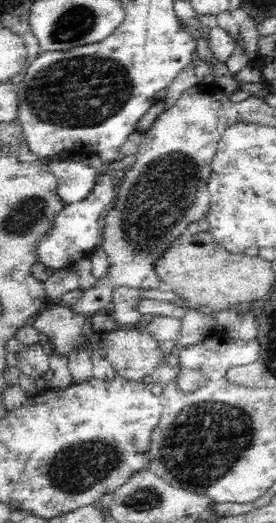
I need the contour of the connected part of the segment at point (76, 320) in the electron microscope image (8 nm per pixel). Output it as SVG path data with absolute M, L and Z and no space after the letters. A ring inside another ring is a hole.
M48 302L31 323L36 329L51 337L57 350L69 355L73 340L83 336L81 327L87 320L87 316L73 314L67 308L58 306L56 302Z

